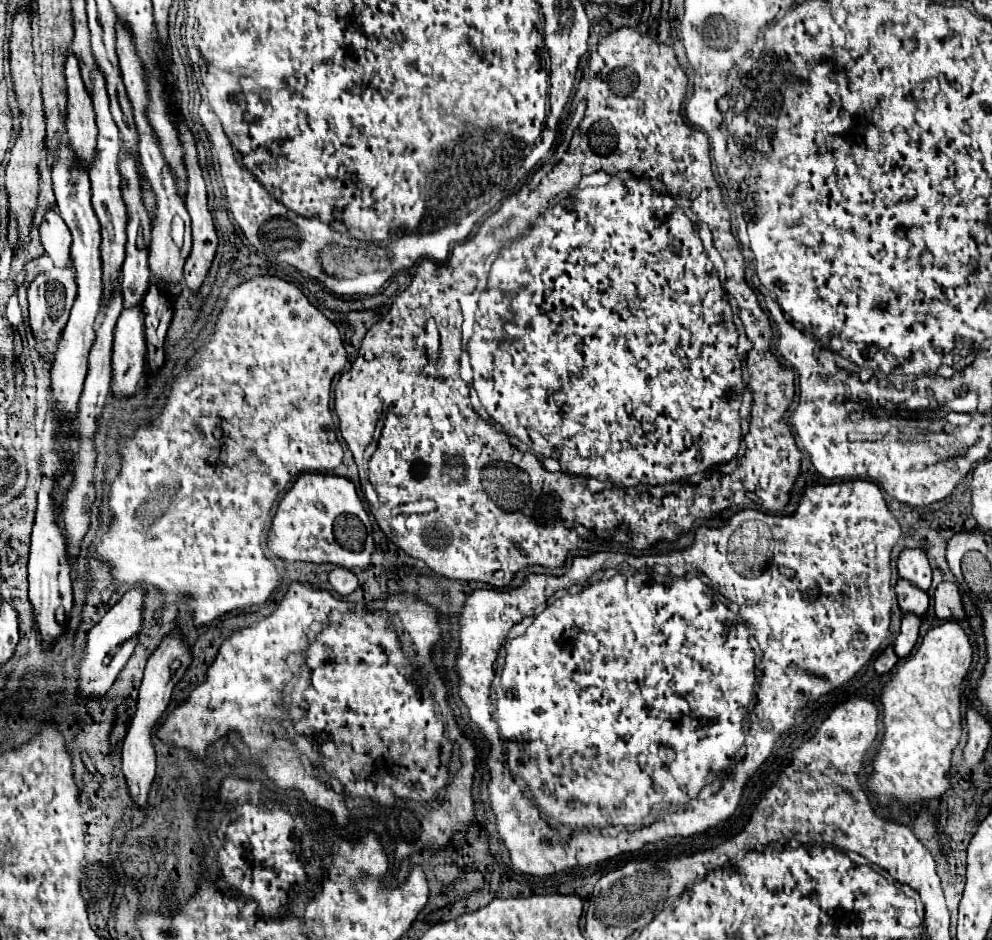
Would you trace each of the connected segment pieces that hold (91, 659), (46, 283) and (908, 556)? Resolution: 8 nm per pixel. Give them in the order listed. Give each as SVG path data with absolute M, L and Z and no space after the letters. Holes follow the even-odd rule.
M137 587L127 591L121 601L117 601L107 615L97 623L89 635L87 635L87 647L85 647L85 657L79 663L79 673L81 673L81 691L89 691L91 695L103 695L113 681L117 679L119 671L125 667L129 661L135 645L137 645L137 635L143 625L143 607L145 607L145 589Z
M51 269L47 273L41 273L31 283L27 295L29 295L29 327L35 337L35 349L41 355L41 359L51 361L51 355L55 351L55 343L61 339L69 311L71 311L73 301L77 297L75 271L73 269ZM47 341L51 341L51 343L47 343Z
M903 549L897 559L899 577L915 583L921 589L929 589L931 585L931 565L927 561L927 553L923 549Z

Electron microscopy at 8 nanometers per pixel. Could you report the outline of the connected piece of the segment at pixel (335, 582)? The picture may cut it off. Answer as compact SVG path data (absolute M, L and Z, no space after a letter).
M337 567L335 571L331 571L329 581L331 581L333 589L339 595L349 595L349 593L353 593L357 589L357 577L355 577L355 573L351 573L347 569L341 569L341 567Z

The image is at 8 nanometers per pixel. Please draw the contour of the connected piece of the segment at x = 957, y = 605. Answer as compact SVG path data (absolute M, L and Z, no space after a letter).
M939 583L935 589L935 613L939 619L963 619L963 601L955 583Z

